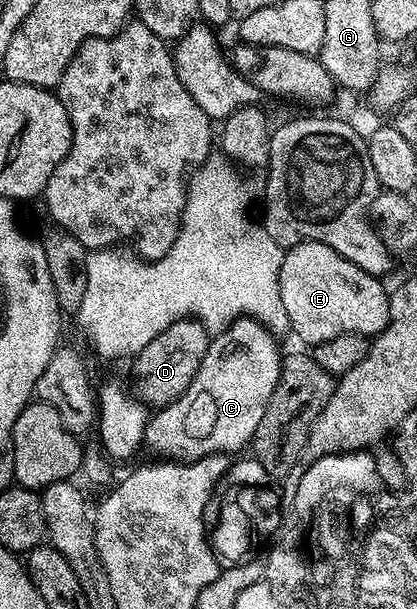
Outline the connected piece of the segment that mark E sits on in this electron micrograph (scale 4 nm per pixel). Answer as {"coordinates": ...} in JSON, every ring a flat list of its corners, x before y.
{"coordinates":[[302,241,294,243,285,251,283,257,283,265,279,269,279,297,283,297,283,309,287,309,287,321,289,322,289,331,292,334,297,334,303,342,309,343,308,345,316,345,323,341,331,341,331,337,339,337,345,331,351,333,359,333,360,335,375,336,382,329,384,329,389,323,389,295,380,278,376,275,369,275,363,269,359,269,354,263,345,262,345,258,342,257,335,249,331,249,327,245,322,243,315,243,312,241]]}

